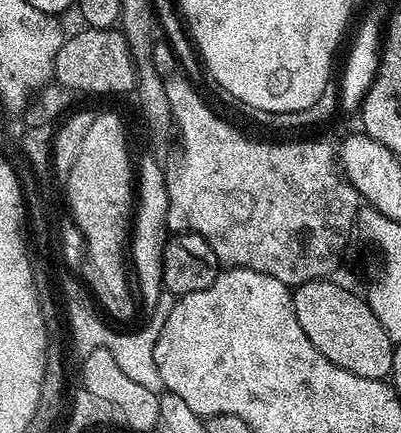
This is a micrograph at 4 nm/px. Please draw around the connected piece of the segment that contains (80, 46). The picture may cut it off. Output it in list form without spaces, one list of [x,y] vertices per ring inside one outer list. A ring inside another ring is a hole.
[[[87,27],[76,35],[68,34],[61,45],[61,53],[55,58],[54,82],[67,87],[72,93],[84,91],[87,95],[123,95],[137,87],[135,59],[123,36],[115,27],[97,29]]]

